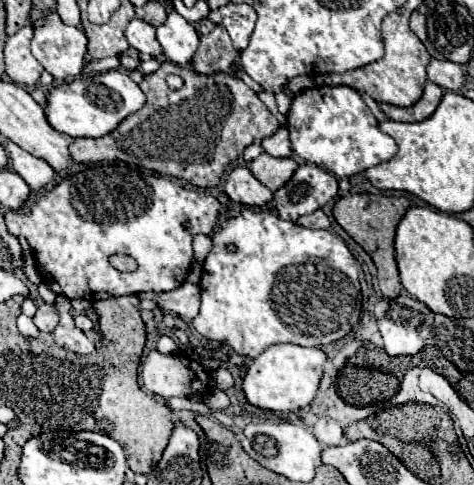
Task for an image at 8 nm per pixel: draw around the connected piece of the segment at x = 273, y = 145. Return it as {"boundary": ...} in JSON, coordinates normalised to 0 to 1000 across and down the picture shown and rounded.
{"boundary":[[[593,260],[580,276],[563,280],[551,301],[559,305],[563,318],[572,322],[584,322],[584,326],[601,326],[601,322],[614,322],[614,305],[610,305],[610,276],[605,268]]]}

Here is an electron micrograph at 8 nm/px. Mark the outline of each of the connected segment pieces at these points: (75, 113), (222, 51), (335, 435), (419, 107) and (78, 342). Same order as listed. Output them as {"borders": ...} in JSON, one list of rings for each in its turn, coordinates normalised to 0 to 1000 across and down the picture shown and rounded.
{"borders":[[[[226,144],[200,157],[162,157],[158,165],[129,169],[116,181],[108,181],[95,235],[103,256],[120,272],[146,276],[154,285],[167,280],[213,285],[238,272],[259,243],[289,231],[302,214],[306,214],[306,194],[272,161],[272,153],[255,144]]],[[[454,49],[445,70],[424,74],[416,111],[407,115],[407,136],[424,153],[483,148],[492,140],[500,103],[487,91],[479,62],[466,49]]],[[[673,862],[660,878],[660,895],[681,920],[719,920],[732,911],[724,882],[703,862]]],[[[901,169],[897,173],[897,190],[888,198],[888,206],[863,223],[838,223],[838,219],[825,219],[825,214],[804,214],[808,231],[825,243],[825,247],[838,247],[838,252],[888,252],[897,243],[905,243],[926,210],[935,202],[935,181],[926,181],[918,169]]],[[[124,608],[116,616],[116,633],[124,641],[124,672],[112,680],[116,709],[158,726],[158,730],[192,730],[200,722],[196,705],[184,701],[175,680],[167,680],[150,652],[150,619],[139,610]]]]}

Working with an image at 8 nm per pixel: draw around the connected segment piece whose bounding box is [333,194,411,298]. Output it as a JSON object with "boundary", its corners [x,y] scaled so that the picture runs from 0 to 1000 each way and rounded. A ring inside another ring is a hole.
{"boundary":[[[741,400],[741,404],[715,408],[715,416],[703,429],[703,445],[711,462],[787,532],[800,561],[800,594],[816,614],[838,614],[846,598],[842,561],[833,544],[829,491],[833,491],[833,470],[863,425],[867,416],[854,404],[833,408],[833,404],[808,404],[808,400]]]}

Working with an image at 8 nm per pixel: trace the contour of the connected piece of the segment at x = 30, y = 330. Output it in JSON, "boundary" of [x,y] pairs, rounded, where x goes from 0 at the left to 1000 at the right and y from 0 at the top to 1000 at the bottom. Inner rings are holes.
{"boundary":[[[44,647],[44,652],[36,656],[36,680],[40,680],[40,689],[44,689],[49,697],[78,697],[78,693],[82,693],[78,672],[74,672],[70,660],[57,656],[53,647]]]}

